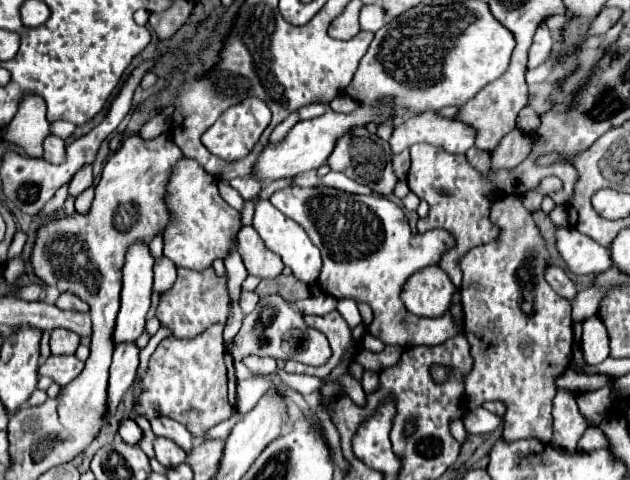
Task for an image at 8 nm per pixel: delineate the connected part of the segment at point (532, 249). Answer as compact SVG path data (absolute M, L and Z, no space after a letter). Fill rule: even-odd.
M503 197L503 199L497 199L491 207L491 221L495 225L501 227L501 235L497 241L491 241L487 245L479 245L479 247L473 247L469 249L461 259L459 259L459 267L463 271L463 285L461 285L461 307L463 307L463 333L467 337L467 341L471 343L471 355L475 359L473 363L473 369L471 369L471 375L467 375L467 383L465 383L465 395L467 395L467 401L471 407L479 407L481 403L485 401L501 401L507 411L505 411L505 439L507 441L515 441L515 439L521 439L521 437L537 437L537 439L543 439L545 443L551 441L551 435L553 435L553 415L551 415L551 409L553 409L553 397L555 397L555 391L557 391L557 377L565 373L565 369L569 367L571 363L571 347L573 347L573 321L571 321L571 303L557 295L553 291L553 287L545 281L543 277L543 271L547 267L547 249L545 249L545 241L543 237L539 235L539 229L535 227L533 219L531 219L531 213L521 205L521 199L519 197Z

